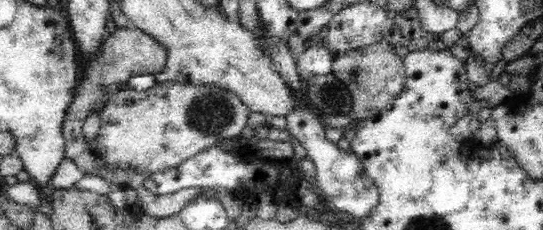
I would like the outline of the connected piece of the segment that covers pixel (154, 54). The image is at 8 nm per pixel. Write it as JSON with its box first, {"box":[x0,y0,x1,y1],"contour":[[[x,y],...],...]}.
{"box":[62,26,166,174],"contour":[[[133,26],[133,30],[129,28],[117,28],[113,34],[109,34],[105,38],[105,42],[100,41],[100,47],[95,53],[95,58],[87,68],[85,68],[85,78],[81,80],[81,84],[76,87],[75,98],[70,101],[69,108],[66,109],[65,118],[62,121],[62,135],[67,142],[65,148],[65,158],[73,160],[84,174],[104,174],[102,162],[92,151],[89,143],[81,133],[81,126],[89,114],[89,110],[93,110],[93,106],[104,108],[107,98],[111,94],[117,94],[117,82],[127,82],[133,74],[155,75],[162,72],[166,66],[166,50],[157,42],[150,34],[139,30]]]}

